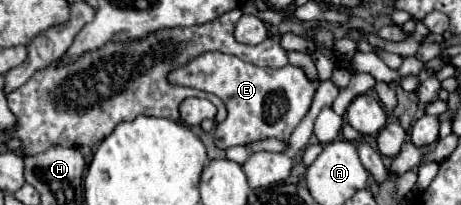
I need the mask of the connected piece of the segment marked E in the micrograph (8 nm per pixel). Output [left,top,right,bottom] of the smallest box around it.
[169,53,319,151]

